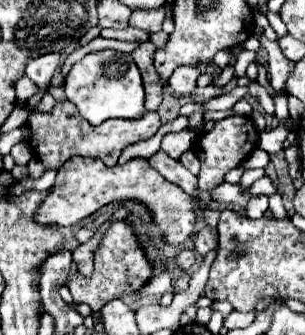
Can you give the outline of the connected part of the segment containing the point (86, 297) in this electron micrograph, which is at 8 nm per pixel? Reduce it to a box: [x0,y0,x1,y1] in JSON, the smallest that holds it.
[66,221,152,314]

